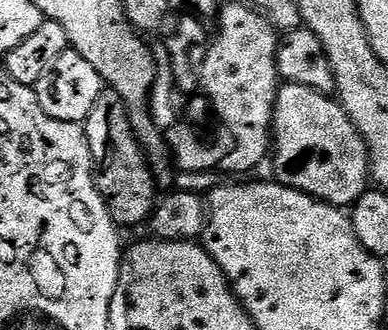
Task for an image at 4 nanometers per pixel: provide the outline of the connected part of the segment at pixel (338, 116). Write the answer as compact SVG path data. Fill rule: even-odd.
M283 84L274 104L274 123L272 126L272 161L277 184L298 189L310 197L327 201L339 207L353 206L354 202L367 192L372 177L370 146L352 124L345 109L333 96L316 91L304 85Z

